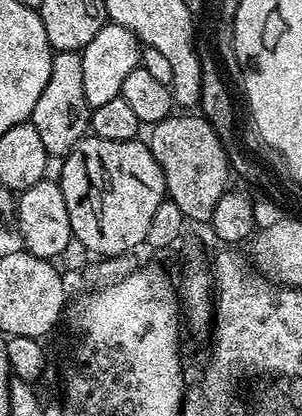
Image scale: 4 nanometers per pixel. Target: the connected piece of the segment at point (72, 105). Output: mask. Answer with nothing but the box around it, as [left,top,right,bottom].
[29,52,90,158]

